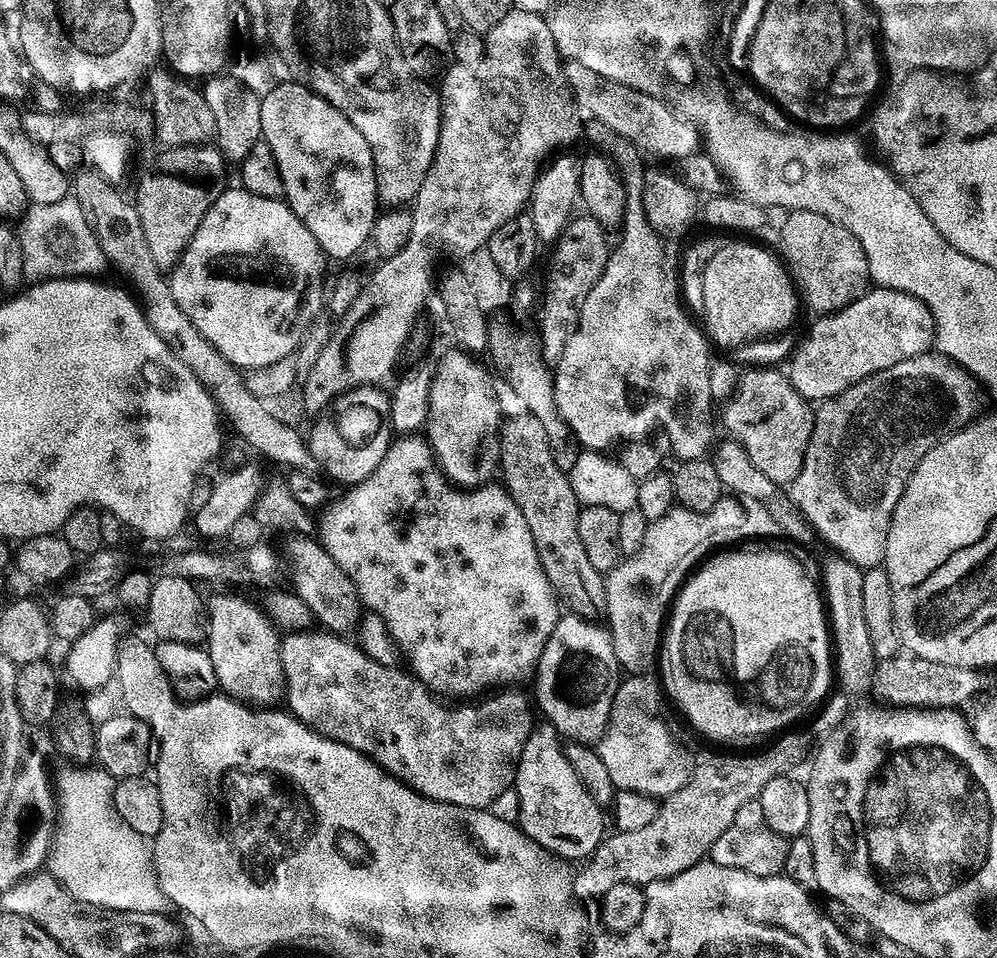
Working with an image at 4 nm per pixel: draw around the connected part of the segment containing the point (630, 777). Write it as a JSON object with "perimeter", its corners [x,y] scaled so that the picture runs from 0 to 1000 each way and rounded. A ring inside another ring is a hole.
{"perimeter":[[[634,704],[623,709],[616,724],[610,757],[600,773],[600,784],[612,808],[612,816],[616,816],[620,825],[636,825],[665,833],[676,829],[690,815],[692,796],[685,779],[674,769],[673,762],[654,740],[654,727],[664,722],[663,711],[650,708],[646,704]]]}

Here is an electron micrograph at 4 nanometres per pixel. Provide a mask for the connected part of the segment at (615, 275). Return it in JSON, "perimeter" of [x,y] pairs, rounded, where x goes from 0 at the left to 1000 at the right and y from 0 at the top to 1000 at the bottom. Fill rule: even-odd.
{"perimeter":[[[591,128],[588,142],[603,154],[599,156],[618,176],[618,183],[628,198],[628,211],[620,239],[622,252],[619,255],[617,252],[611,262],[608,278],[600,294],[596,294],[596,303],[592,303],[592,307],[588,307],[588,315],[584,315],[580,340],[556,378],[554,406],[560,432],[568,441],[577,462],[579,459],[590,470],[610,470],[617,459],[629,461],[635,457],[646,457],[651,454],[649,451],[662,446],[670,454],[670,463],[678,471],[679,481],[705,480],[715,467],[714,454],[718,451],[714,444],[714,380],[710,377],[712,356],[703,339],[688,325],[679,293],[670,289],[670,280],[666,277],[667,252],[648,228],[644,215],[647,164],[636,148],[616,140],[603,129]]]}

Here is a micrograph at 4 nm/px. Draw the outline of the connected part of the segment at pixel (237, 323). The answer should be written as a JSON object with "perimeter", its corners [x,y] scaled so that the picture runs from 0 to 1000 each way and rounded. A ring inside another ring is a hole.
{"perimeter":[[[244,194],[236,195],[226,195],[220,207],[211,215],[211,219],[203,228],[195,248],[187,257],[183,269],[177,275],[176,280],[172,281],[171,295],[175,315],[179,315],[179,319],[183,319],[183,324],[187,328],[187,332],[191,332],[191,336],[195,336],[195,340],[199,340],[203,353],[207,353],[207,357],[211,357],[211,361],[215,361],[215,365],[219,365],[219,370],[223,370],[223,374],[227,374],[237,384],[248,386],[255,382],[271,382],[271,378],[279,378],[298,366],[296,363],[301,359],[305,337],[316,330],[321,317],[323,319],[322,310],[320,313],[319,310],[313,309],[309,313],[308,305],[313,301],[313,288],[324,286],[327,268],[319,257],[315,244],[311,244],[311,240],[307,240],[305,233],[293,222],[284,208],[263,207],[251,203]]]}

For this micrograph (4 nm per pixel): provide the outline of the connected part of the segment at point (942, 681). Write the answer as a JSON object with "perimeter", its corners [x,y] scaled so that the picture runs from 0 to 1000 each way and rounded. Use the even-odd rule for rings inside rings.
{"perimeter":[[[900,683],[893,689],[880,692],[877,718],[899,737],[932,737],[962,740],[974,727],[983,722],[984,703],[977,697],[949,695],[945,691],[920,689],[914,683]]]}

